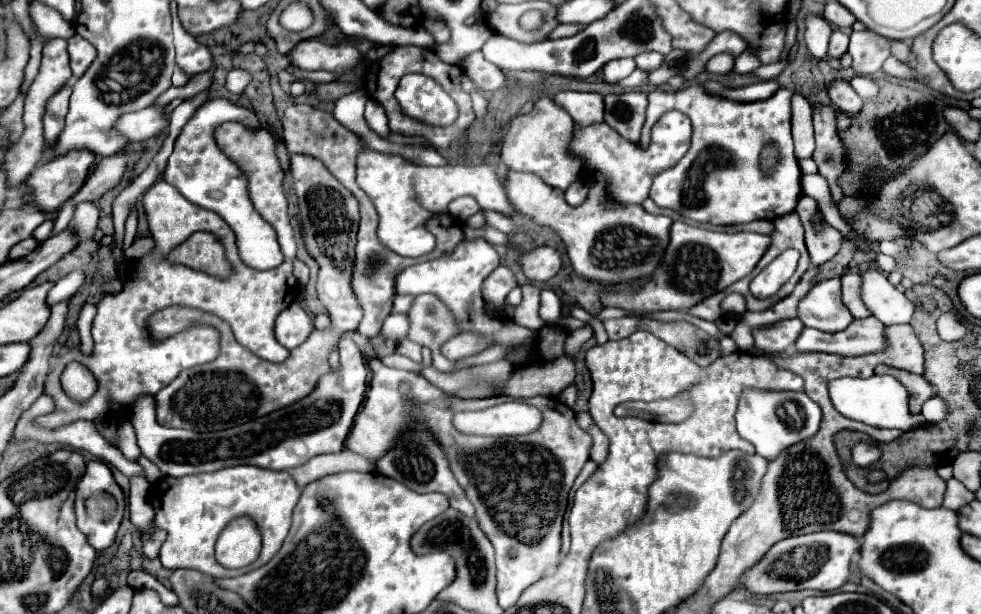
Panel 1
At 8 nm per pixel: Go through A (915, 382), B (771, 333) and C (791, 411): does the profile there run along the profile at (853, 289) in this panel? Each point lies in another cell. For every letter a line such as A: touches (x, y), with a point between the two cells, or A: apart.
A: apart
B: apart
C: apart

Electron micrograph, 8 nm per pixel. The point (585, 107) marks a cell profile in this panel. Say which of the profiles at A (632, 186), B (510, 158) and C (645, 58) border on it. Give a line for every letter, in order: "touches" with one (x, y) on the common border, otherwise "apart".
A: touches (589, 124)
B: touches (563, 109)
C: apart

